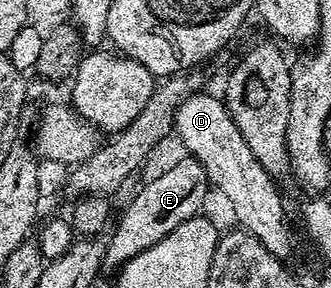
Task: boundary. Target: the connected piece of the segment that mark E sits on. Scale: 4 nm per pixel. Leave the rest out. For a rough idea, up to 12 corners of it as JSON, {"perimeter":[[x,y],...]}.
{"perimeter":[[194,157],[147,181],[106,238],[118,270],[200,216],[209,182]]}

